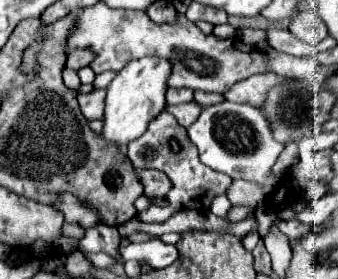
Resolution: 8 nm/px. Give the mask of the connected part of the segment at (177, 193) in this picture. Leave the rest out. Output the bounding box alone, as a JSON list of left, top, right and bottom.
[126,110,232,222]

